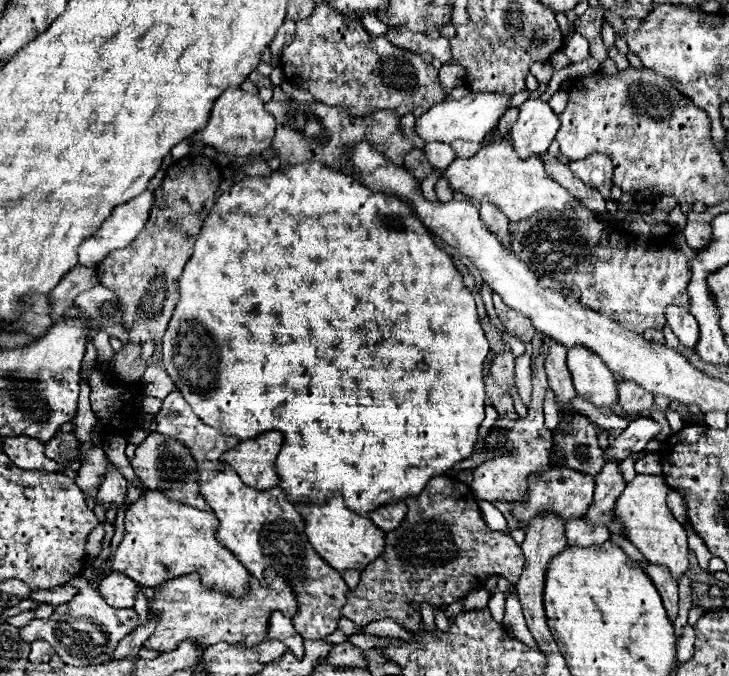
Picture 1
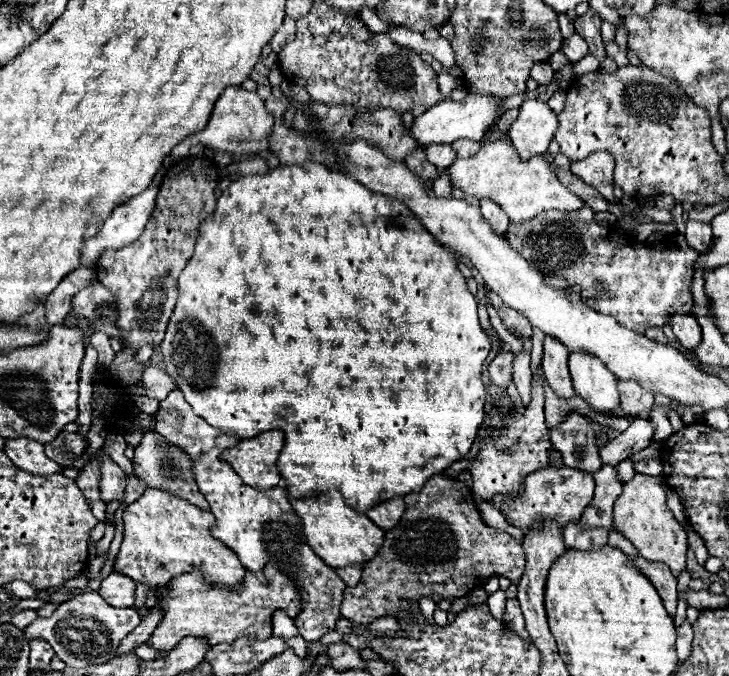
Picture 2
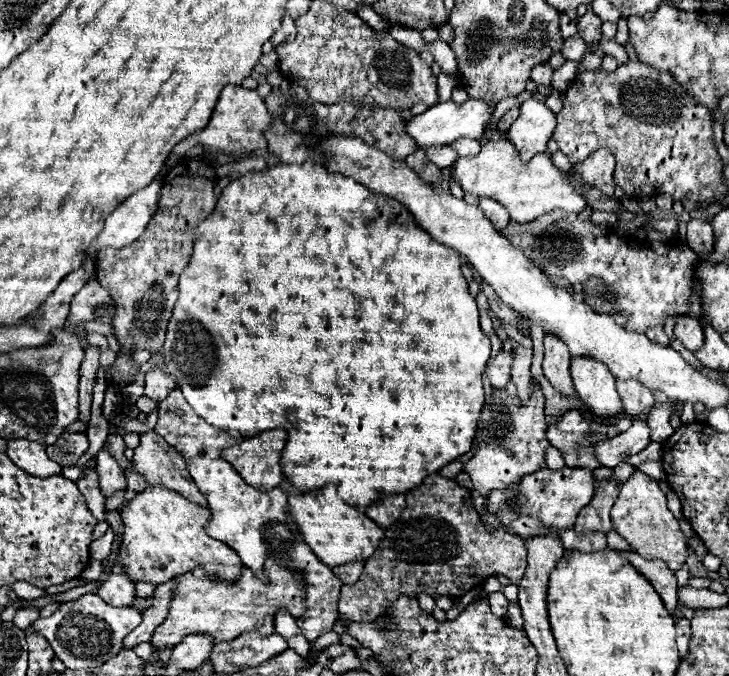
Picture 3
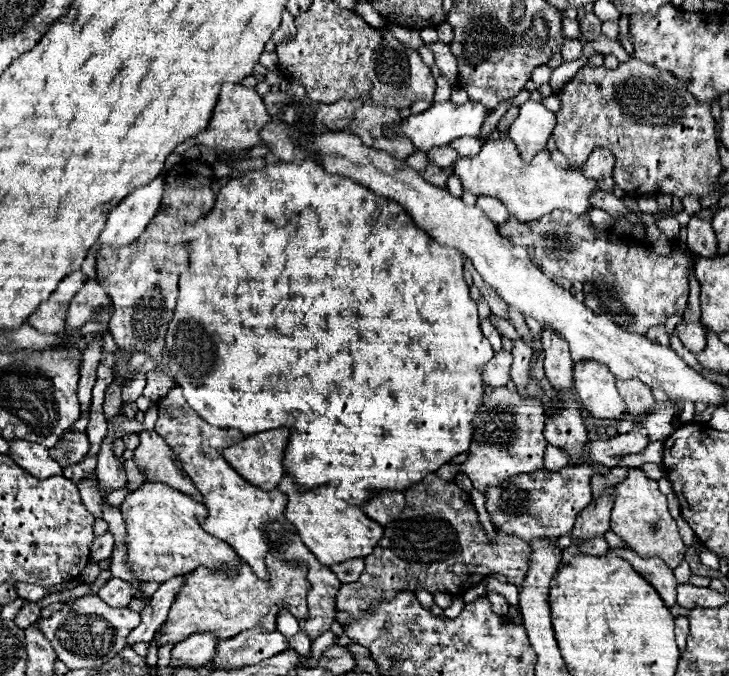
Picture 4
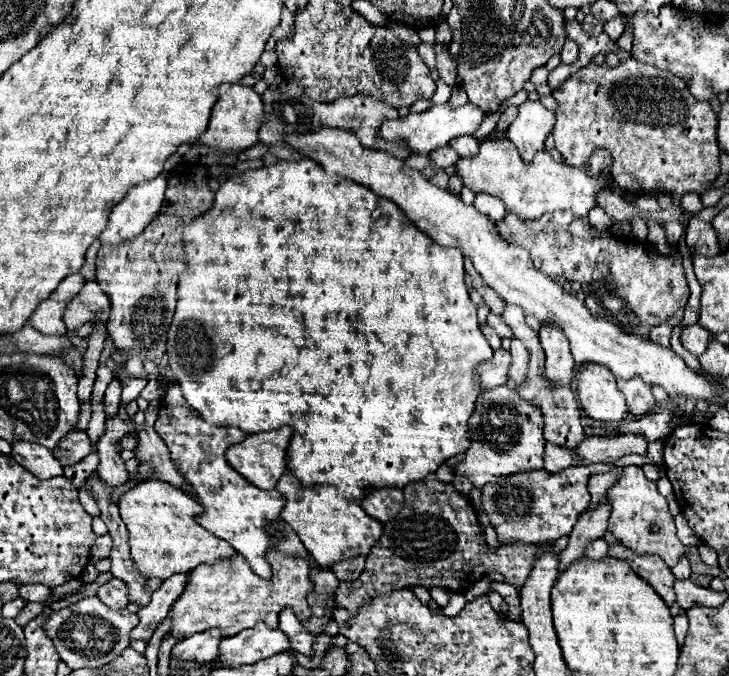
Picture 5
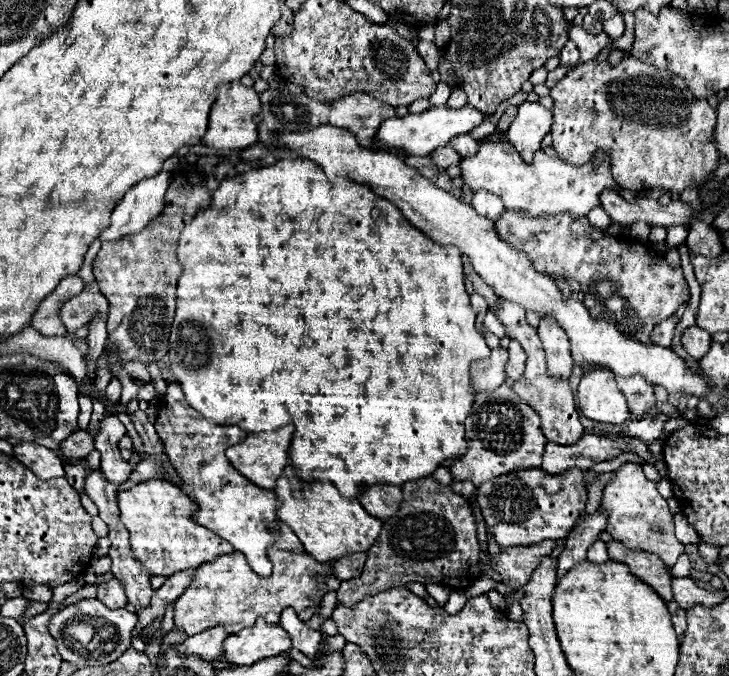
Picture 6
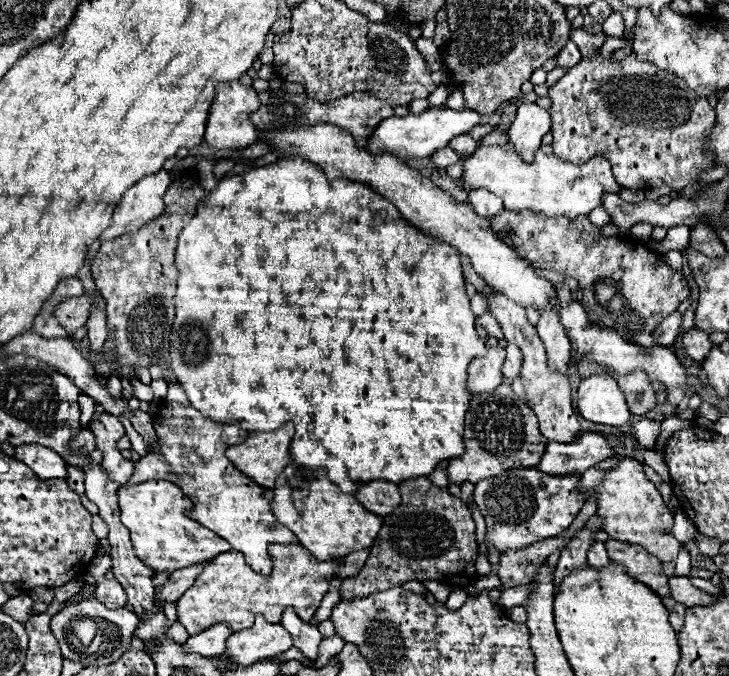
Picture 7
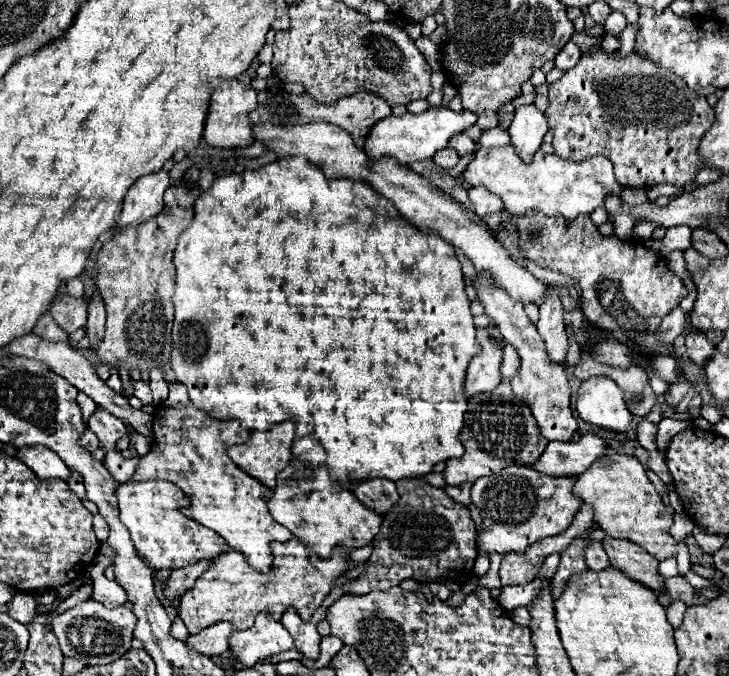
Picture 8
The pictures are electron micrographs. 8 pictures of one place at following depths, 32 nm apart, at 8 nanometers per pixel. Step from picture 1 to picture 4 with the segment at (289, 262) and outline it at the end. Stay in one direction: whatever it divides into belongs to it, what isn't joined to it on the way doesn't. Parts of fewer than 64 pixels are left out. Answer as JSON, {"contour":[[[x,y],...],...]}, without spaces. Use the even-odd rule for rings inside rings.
{"contour":[[[302,160],[300,164],[278,162],[264,170],[252,170],[240,178],[232,178],[220,188],[210,214],[188,226],[184,236],[190,246],[188,272],[184,272],[178,282],[178,302],[166,334],[166,356],[172,378],[182,388],[184,398],[208,424],[238,428],[246,436],[282,426],[294,428],[302,438],[308,434],[310,450],[288,450],[284,460],[286,472],[304,490],[326,484],[336,486],[338,496],[356,506],[362,506],[364,500],[378,490],[408,488],[436,472],[454,456],[468,452],[472,418],[482,400],[480,368],[494,356],[494,350],[490,350],[492,346],[480,330],[476,304],[464,282],[462,254],[456,248],[440,246],[426,232],[416,228],[402,206],[376,196],[354,180],[326,174],[314,160]]]}

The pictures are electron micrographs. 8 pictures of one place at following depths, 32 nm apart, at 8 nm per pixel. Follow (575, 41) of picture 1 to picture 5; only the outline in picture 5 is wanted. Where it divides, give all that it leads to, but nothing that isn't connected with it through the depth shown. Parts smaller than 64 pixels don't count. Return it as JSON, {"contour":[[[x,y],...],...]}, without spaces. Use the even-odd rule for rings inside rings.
{"contour":[[[566,40],[560,56],[562,56],[562,64],[572,64],[572,62],[576,62],[576,60],[578,60],[578,44],[572,42],[572,40]]]}

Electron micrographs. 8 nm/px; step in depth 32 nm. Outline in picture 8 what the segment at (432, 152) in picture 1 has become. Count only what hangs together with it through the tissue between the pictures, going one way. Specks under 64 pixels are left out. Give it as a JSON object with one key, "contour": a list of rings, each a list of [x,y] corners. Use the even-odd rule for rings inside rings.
{"contour":[[[444,148],[444,150],[436,152],[436,156],[432,160],[442,168],[454,168],[458,164],[460,156],[458,156],[458,152],[452,152],[452,148]]]}

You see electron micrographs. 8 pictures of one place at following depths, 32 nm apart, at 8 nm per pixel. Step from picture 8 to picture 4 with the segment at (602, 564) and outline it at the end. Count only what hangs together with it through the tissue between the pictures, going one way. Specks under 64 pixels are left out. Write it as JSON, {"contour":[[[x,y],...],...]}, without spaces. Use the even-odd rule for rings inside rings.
{"contour":[[[596,536],[582,544],[582,554],[588,554],[588,556],[604,556],[606,550],[608,550],[608,544],[606,544],[604,536]]]}

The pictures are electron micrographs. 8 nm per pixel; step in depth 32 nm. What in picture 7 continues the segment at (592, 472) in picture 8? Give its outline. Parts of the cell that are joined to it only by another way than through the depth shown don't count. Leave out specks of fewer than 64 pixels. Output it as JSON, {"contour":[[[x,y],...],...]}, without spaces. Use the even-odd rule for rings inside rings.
{"contour":[[[620,458],[618,466],[610,470],[600,470],[592,466],[586,472],[582,472],[576,490],[582,492],[586,500],[596,498],[596,516],[602,518],[604,530],[610,534],[610,538],[628,544],[638,544],[662,562],[676,560],[682,544],[670,534],[670,528],[674,524],[672,512],[666,508],[656,486],[646,478],[638,460]]]}

